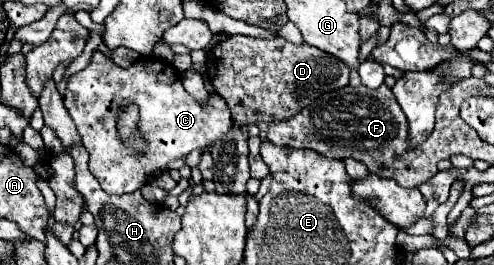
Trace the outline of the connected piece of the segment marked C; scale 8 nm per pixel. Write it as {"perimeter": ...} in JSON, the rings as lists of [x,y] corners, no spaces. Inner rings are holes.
{"perimeter":[[[94,52],[92,62],[84,70],[80,70],[78,74],[74,74],[68,80],[68,94],[64,98],[64,106],[66,106],[68,114],[72,116],[76,128],[78,128],[78,134],[82,138],[84,148],[90,154],[90,172],[96,176],[102,190],[108,192],[108,194],[126,194],[126,192],[134,192],[134,190],[142,188],[146,178],[152,172],[166,170],[172,160],[184,158],[192,150],[202,150],[202,148],[214,144],[214,140],[218,140],[224,132],[228,132],[232,128],[230,110],[228,110],[226,102],[218,94],[208,96],[208,100],[200,104],[198,100],[194,100],[184,90],[182,76],[176,74],[176,68],[170,62],[164,62],[164,60],[154,58],[154,56],[148,56],[148,58],[144,56],[136,64],[132,64],[128,68],[122,68],[122,66],[114,64],[110,58],[106,58],[102,52]],[[130,84],[136,84],[136,106],[138,106],[140,118],[144,118],[144,124],[138,124],[140,134],[148,142],[148,146],[146,146],[146,150],[142,154],[134,152],[132,148],[126,148],[124,142],[120,140],[118,132],[116,132],[118,130],[116,108],[120,104],[130,102]]]}

